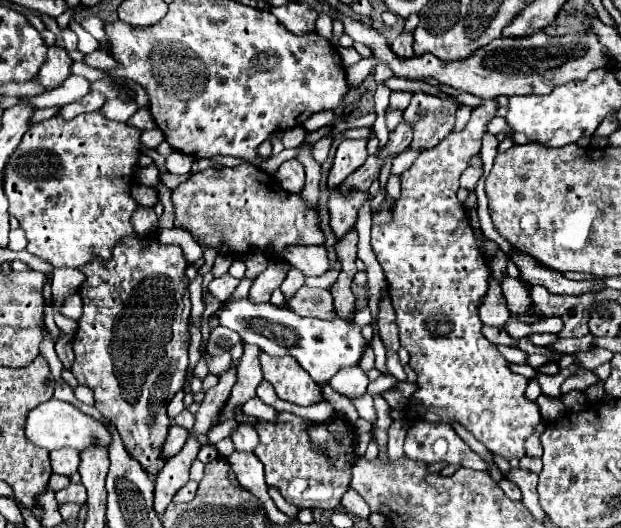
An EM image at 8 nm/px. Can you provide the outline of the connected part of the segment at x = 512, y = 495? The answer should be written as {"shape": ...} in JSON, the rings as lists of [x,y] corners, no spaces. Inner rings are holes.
{"shape":[[[504,478],[504,480],[500,480],[500,482],[498,482],[498,486],[504,490],[504,494],[506,494],[510,500],[520,500],[520,498],[522,498],[520,488],[518,488],[516,484],[512,484],[510,480],[506,480],[506,478]]]}

